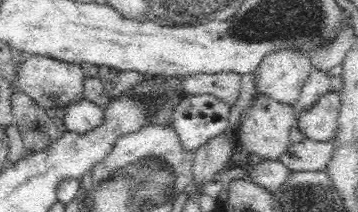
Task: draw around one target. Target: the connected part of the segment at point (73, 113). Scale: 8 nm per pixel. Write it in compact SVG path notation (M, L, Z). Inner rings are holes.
M83 98L71 102L66 111L63 119L66 131L83 133L92 130L102 122L104 109L96 102Z

